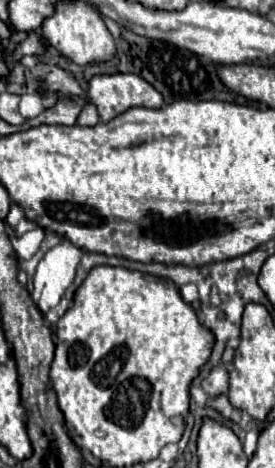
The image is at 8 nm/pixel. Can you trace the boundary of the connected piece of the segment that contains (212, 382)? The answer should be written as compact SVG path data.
M222 364L214 366L208 374L208 378L202 380L202 388L210 396L218 396L218 394L226 392L228 390L228 370Z

